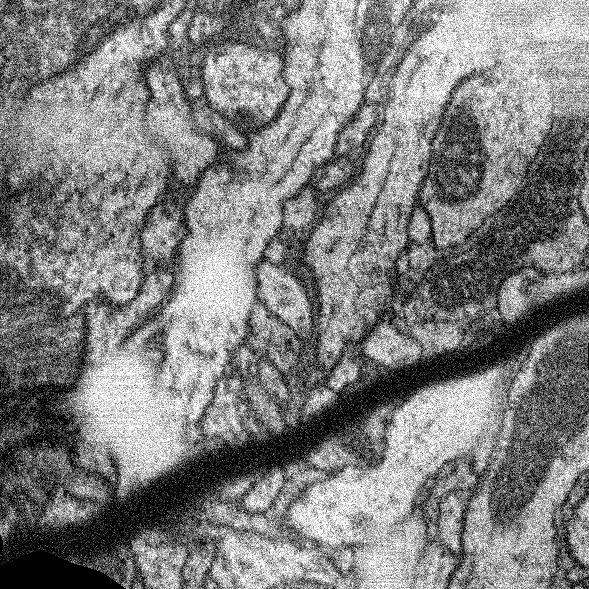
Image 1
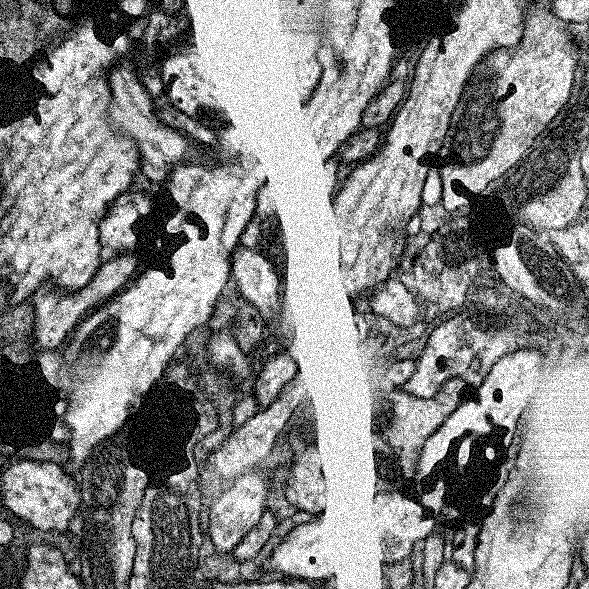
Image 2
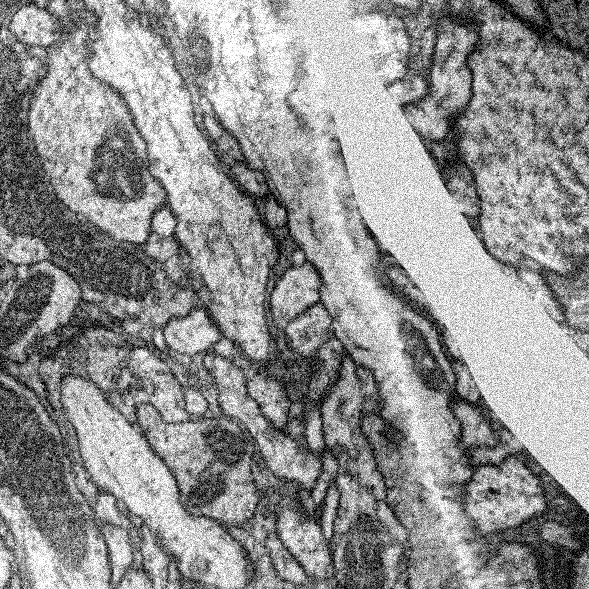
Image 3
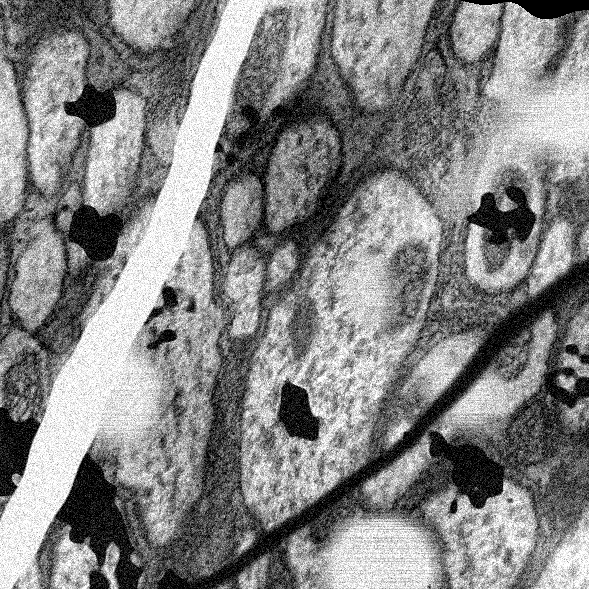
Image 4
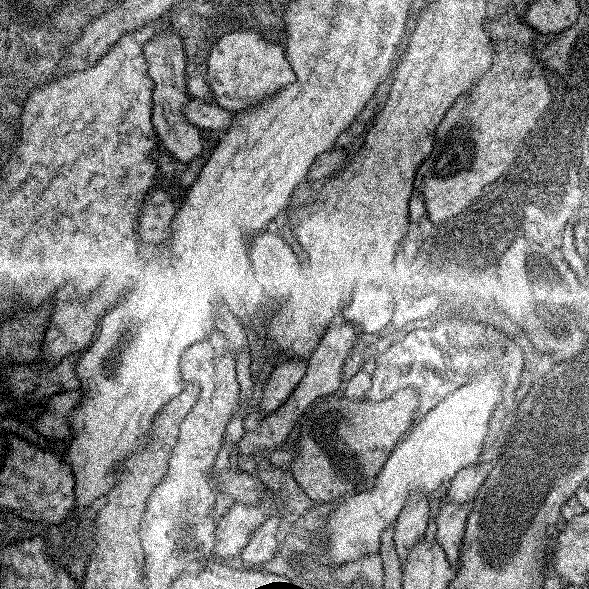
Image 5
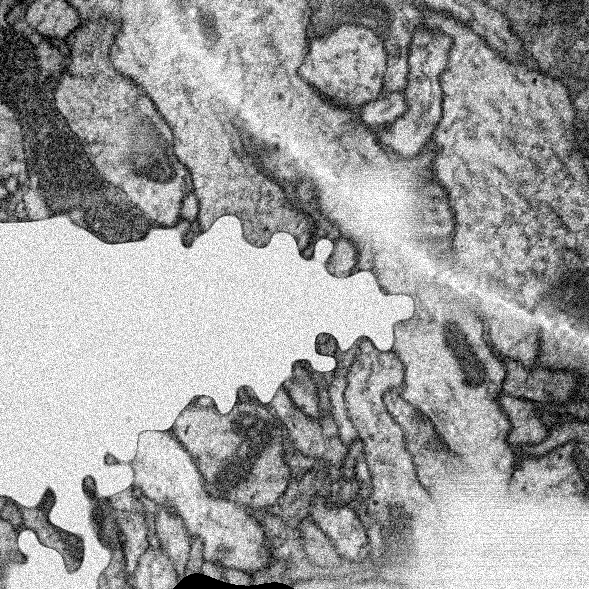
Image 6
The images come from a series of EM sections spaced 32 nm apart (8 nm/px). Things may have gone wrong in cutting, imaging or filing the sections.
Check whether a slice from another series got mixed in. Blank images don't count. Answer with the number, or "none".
4

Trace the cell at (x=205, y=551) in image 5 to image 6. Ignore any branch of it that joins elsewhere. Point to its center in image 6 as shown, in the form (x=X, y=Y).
(x=406, y=536)

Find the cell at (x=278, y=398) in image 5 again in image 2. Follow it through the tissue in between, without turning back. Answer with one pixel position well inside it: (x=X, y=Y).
(x=280, y=369)

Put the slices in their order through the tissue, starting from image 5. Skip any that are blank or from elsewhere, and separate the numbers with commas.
5, 6, 3, 1, 2

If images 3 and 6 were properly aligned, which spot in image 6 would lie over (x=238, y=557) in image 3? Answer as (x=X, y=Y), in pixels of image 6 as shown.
(x=265, y=540)

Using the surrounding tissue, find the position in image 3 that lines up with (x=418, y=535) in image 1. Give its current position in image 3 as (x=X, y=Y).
(x=150, y=569)

